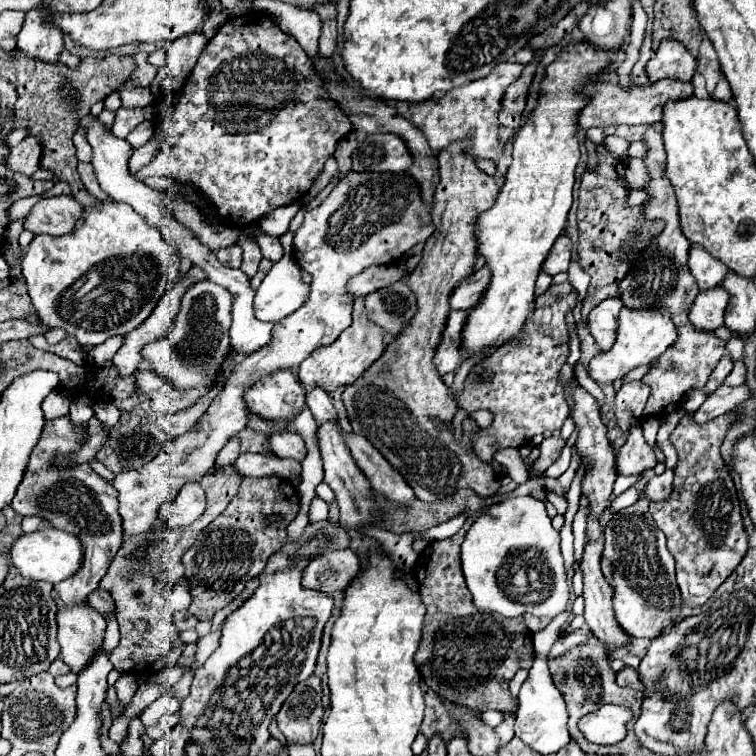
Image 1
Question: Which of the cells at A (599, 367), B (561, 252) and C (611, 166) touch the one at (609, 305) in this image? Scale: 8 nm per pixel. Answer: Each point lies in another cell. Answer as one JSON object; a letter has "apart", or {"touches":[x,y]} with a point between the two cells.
{"A":{"touches":[616,332]},"B":"apart","C":{"touches":[598,304]}}

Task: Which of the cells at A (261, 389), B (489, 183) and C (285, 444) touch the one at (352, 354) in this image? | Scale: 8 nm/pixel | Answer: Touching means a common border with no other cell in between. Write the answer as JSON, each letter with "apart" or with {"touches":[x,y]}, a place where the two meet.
{"A":{"touches":[300,383]},"B":{"touches":[364,372]},"C":"apart"}

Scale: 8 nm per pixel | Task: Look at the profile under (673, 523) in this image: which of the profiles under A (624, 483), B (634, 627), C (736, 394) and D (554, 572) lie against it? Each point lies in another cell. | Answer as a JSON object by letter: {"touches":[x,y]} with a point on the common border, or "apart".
{"A":"apart","B":{"touches":[668,551]},"C":{"touches":[709,419]},"D":"apart"}

